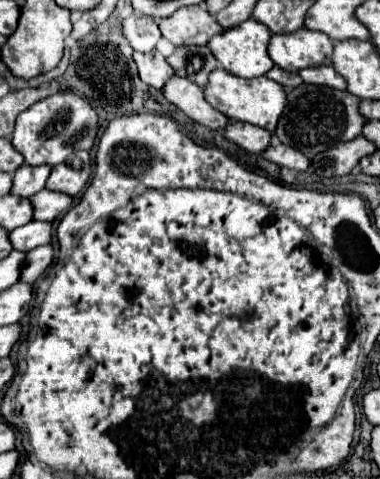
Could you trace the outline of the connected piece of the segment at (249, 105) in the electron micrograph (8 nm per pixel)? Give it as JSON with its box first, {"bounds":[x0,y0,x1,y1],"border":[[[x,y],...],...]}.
{"bounds":[204,68,286,132],"border":[[[216,68],[210,74],[208,86],[204,90],[206,100],[220,110],[224,116],[228,116],[230,120],[240,120],[240,122],[250,122],[254,126],[266,128],[270,132],[274,132],[276,122],[286,106],[286,92],[282,86],[278,86],[278,82],[262,76],[262,78],[252,78],[252,80],[244,80],[244,78],[234,78],[232,74],[226,74],[226,70]]]}

